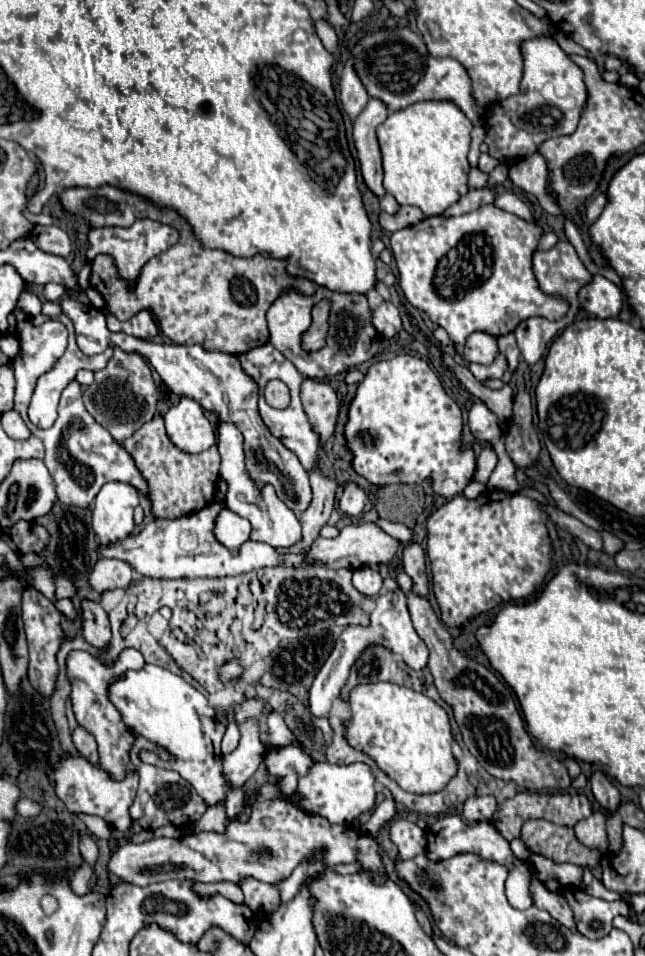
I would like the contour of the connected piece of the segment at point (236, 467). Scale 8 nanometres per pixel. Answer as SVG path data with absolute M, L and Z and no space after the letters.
M218 421L216 423L218 429L218 441L216 447L220 451L222 463L220 463L220 479L226 481L228 491L226 491L226 507L234 513L238 513L240 517L248 519L252 523L252 539L254 541L264 541L272 547L290 547L294 545L302 535L300 535L300 521L294 515L292 509L288 509L276 495L272 485L264 485L258 487L244 465L244 451L242 451L242 433L238 431L238 427L234 423L224 423Z

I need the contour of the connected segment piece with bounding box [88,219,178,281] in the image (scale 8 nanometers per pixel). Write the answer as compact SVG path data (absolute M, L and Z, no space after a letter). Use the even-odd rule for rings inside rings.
M138 219L132 227L90 227L88 231L88 259L92 261L96 255L100 253L106 253L106 255L112 255L114 261L116 261L116 267L120 271L120 275L128 281L134 281L140 273L140 267L160 255L162 251L166 251L168 247L172 247L178 239L178 231L170 225L162 225L162 223L156 223L156 221L150 221L150 219Z

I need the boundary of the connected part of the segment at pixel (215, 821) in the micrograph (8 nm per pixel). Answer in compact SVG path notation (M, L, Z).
M216 803L206 809L206 813L194 823L194 833L202 831L224 831L226 825L226 811L224 803Z

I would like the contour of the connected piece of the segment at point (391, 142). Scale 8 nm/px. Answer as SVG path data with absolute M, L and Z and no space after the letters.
M418 101L400 111L390 113L386 121L376 129L376 137L382 153L382 167L384 167L384 189L400 205L420 207L426 217L440 215L444 209L454 205L462 193L468 191L466 177L468 177L470 165L466 155L470 147L472 127L474 127L472 121L452 101Z

